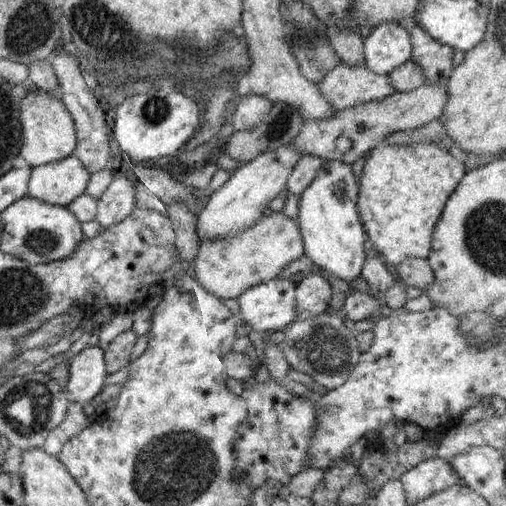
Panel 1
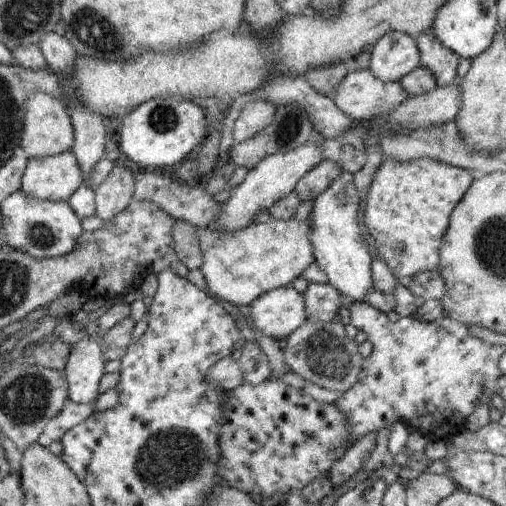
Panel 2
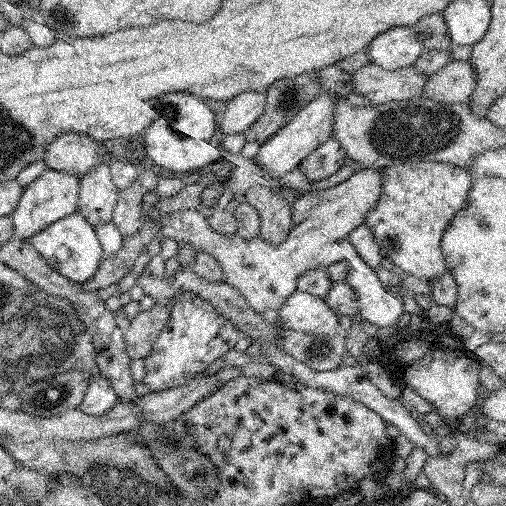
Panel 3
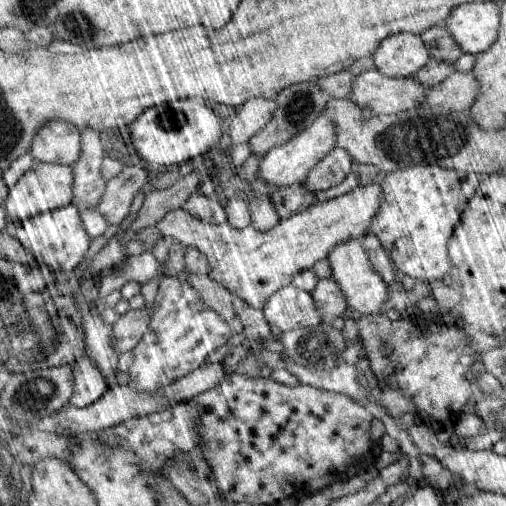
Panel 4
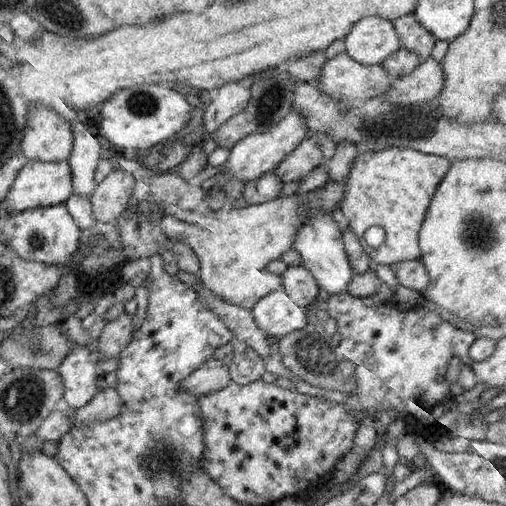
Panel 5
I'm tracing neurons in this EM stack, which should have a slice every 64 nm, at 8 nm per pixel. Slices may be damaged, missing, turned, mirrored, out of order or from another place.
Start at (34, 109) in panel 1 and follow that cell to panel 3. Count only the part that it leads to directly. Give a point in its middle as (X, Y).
(76, 154)

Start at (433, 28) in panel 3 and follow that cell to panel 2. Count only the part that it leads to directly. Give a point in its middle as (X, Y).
(442, 62)

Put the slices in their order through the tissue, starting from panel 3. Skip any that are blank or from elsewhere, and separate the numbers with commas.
3, 4, 5, 2, 1

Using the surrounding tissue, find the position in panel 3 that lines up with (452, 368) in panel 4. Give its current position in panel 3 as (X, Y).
(461, 374)

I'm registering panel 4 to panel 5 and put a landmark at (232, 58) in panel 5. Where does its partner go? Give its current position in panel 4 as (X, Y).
(257, 73)

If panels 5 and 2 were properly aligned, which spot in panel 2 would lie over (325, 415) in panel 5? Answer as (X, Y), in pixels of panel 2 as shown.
(332, 412)

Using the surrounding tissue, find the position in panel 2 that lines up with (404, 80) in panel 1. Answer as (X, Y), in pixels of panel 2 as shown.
(408, 89)

